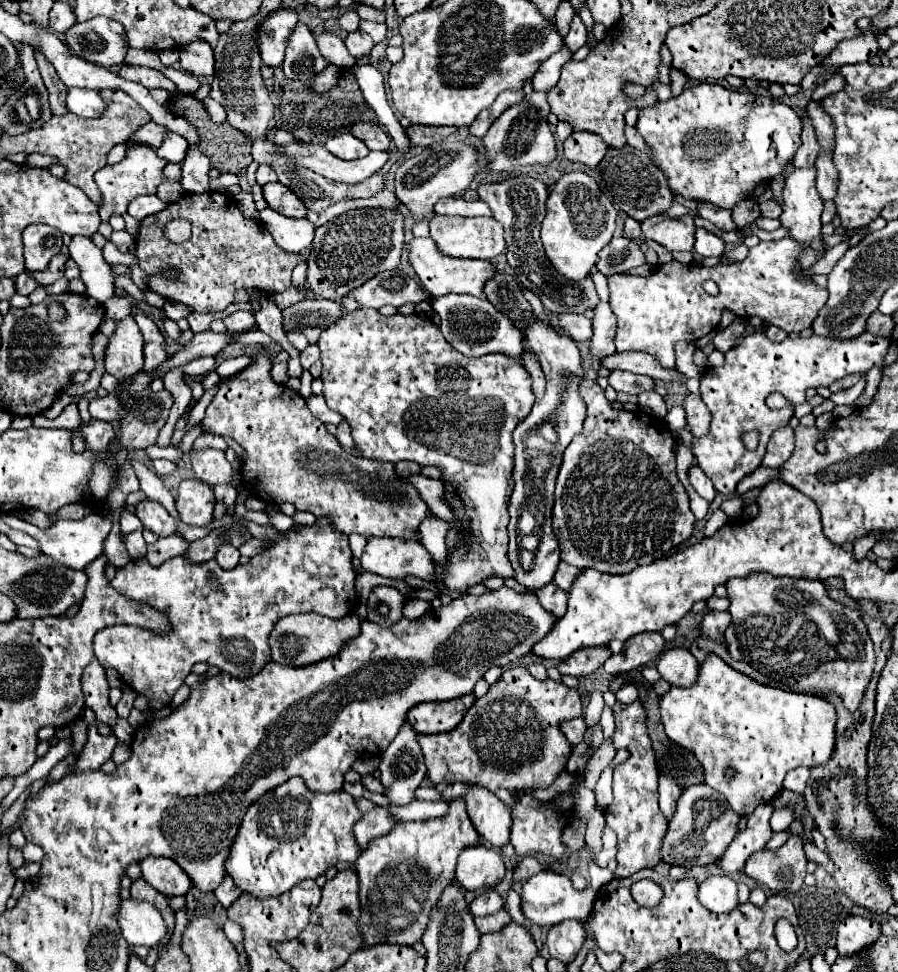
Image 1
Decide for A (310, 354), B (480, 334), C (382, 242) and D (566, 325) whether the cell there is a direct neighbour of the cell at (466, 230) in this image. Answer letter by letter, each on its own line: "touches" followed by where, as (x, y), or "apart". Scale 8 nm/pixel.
A: apart
B: apart
C: apart
D: apart

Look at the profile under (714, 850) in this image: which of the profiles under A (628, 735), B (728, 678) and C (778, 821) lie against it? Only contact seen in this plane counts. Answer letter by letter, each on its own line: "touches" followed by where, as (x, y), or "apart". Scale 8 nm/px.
A: touches (661, 840)
B: touches (721, 794)
C: apart

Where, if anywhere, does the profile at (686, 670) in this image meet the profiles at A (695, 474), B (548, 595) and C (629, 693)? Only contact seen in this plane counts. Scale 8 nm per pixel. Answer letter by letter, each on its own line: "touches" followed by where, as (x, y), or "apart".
A: apart
B: apart
C: apart

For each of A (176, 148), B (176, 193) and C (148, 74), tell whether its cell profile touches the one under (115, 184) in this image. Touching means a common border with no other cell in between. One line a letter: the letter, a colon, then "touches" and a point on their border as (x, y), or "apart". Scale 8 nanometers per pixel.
A: touches (161, 156)
B: touches (160, 184)
C: apart

